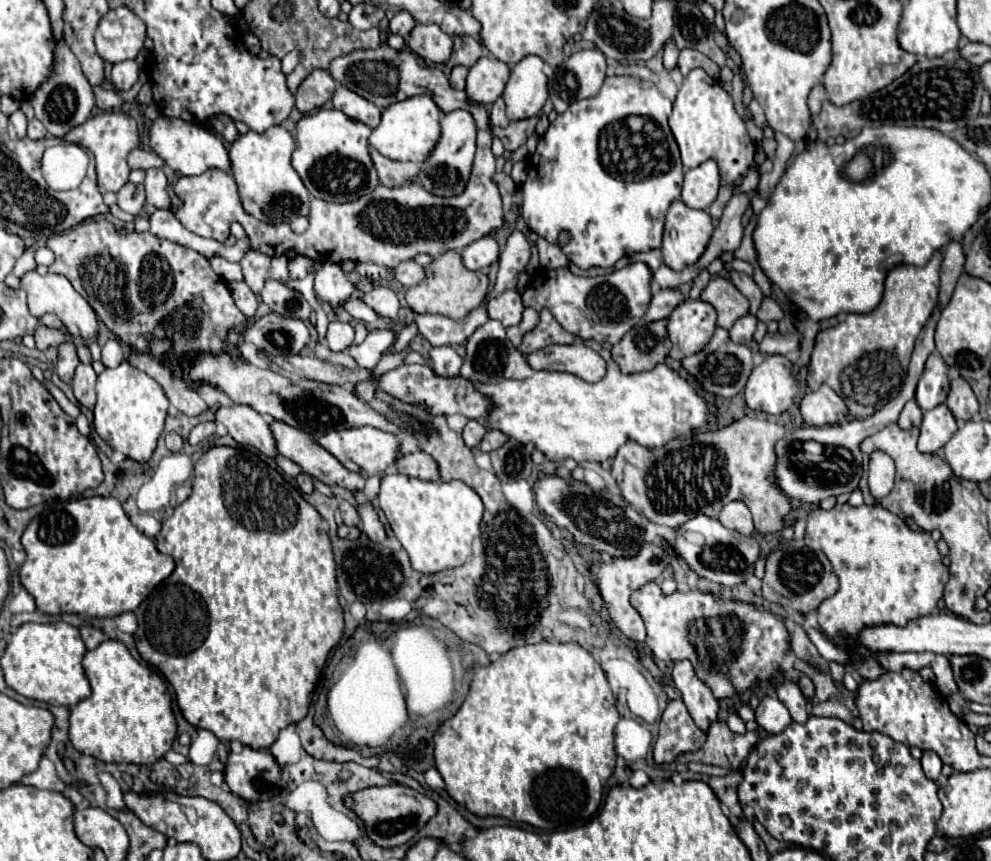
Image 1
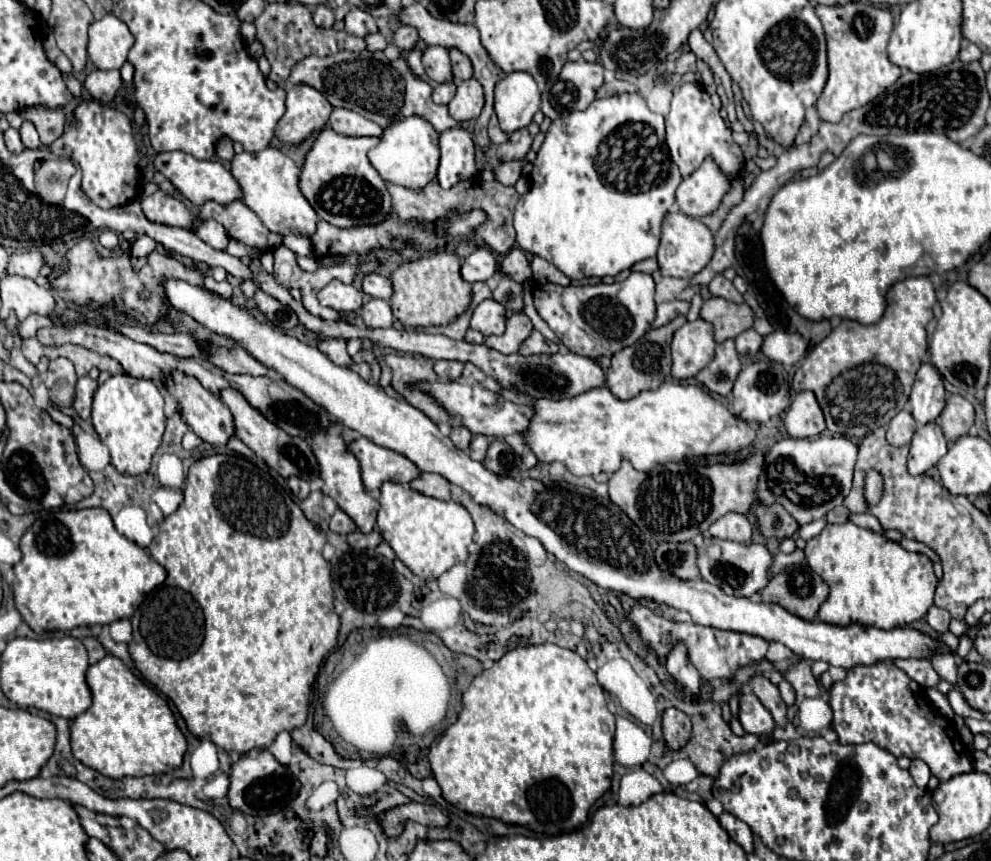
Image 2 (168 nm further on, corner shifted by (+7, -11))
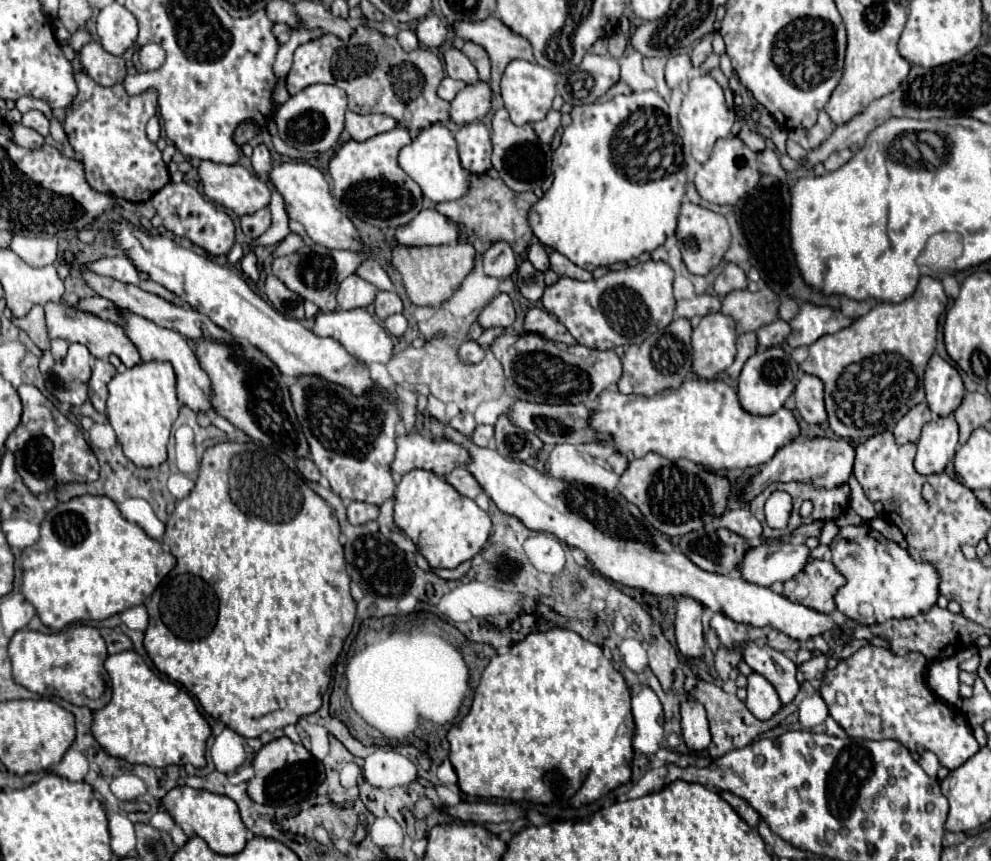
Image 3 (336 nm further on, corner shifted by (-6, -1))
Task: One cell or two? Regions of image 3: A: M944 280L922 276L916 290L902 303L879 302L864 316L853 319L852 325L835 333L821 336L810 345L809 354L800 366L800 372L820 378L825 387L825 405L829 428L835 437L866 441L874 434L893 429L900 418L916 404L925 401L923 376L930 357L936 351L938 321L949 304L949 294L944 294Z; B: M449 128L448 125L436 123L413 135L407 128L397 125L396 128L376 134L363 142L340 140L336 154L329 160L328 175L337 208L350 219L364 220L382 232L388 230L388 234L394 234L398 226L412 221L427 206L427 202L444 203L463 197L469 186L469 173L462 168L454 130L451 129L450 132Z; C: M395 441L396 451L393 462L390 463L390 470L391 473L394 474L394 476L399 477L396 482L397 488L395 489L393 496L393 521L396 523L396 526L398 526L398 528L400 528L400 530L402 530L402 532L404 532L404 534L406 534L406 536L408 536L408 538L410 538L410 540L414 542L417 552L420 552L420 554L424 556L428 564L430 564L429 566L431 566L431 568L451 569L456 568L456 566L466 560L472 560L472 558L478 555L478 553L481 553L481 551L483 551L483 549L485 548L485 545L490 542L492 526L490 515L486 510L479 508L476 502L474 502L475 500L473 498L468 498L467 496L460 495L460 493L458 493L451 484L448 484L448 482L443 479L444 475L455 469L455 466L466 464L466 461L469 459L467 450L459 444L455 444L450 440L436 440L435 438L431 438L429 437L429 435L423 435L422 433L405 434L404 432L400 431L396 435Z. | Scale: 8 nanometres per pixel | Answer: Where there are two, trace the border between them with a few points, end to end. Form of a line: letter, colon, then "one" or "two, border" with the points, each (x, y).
A: one
B: two, border (412, 134), (410, 140), (398, 151), (396, 161), (397, 165), (419, 187), (426, 202)
C: two, border (398, 476), (410, 469), (419, 468), (431, 471), (442, 477)

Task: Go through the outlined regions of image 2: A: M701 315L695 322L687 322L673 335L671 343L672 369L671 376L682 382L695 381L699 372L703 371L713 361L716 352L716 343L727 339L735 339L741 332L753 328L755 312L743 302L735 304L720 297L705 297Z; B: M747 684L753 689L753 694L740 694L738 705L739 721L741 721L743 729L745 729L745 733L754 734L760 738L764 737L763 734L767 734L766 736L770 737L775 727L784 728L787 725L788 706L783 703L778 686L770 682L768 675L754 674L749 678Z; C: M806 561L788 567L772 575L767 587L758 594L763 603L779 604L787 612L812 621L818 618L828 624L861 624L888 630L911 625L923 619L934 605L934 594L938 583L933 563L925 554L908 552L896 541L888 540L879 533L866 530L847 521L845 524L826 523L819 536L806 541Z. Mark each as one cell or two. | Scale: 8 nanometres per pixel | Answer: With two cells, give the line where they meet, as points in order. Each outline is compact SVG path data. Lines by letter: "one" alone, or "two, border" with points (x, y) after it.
A: two, border (699, 317), (711, 324), (713, 338), (716, 342)
B: two, border (754, 692), (770, 713), (776, 726)
C: two, border (804, 562), (825, 582), (829, 589), (828, 595), (817, 610), (817, 617)

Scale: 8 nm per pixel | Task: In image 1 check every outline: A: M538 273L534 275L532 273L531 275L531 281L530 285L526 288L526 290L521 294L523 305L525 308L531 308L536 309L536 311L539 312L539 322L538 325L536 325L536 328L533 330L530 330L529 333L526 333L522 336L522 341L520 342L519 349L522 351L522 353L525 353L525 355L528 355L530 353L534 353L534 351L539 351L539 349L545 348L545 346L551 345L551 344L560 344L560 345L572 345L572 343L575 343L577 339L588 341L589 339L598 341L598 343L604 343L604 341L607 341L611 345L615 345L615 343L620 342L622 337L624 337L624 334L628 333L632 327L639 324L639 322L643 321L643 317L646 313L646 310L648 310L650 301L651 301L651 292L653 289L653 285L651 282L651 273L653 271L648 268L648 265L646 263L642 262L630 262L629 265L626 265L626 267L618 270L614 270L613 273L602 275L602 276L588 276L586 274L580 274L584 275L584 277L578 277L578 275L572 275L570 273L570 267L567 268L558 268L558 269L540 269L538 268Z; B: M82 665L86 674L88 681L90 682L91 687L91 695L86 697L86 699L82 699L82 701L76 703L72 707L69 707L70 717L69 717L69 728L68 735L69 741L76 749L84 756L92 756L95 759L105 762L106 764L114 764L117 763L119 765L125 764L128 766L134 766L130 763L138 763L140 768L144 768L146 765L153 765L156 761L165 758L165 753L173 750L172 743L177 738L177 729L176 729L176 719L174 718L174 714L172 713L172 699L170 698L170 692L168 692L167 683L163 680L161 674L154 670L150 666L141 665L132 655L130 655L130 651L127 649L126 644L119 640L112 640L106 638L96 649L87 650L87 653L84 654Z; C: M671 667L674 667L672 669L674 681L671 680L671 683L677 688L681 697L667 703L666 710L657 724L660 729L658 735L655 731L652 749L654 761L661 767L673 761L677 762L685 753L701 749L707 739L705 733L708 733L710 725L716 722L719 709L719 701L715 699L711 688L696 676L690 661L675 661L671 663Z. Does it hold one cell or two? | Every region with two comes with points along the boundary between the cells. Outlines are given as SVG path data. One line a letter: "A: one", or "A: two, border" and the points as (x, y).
A: two, border (538, 311), (545, 308), (566, 330), (578, 338)
B: one
C: two, border (680, 699), (687, 708), (687, 712), (693, 722), (704, 735)

